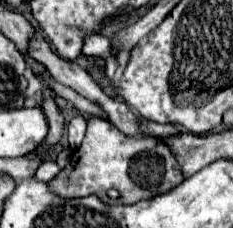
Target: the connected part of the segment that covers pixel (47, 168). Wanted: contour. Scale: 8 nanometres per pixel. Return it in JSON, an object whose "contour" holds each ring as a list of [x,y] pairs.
{"contour":[[[47,160],[47,162],[43,162],[43,164],[39,166],[35,178],[37,178],[37,180],[43,180],[43,182],[49,182],[49,180],[53,180],[53,178],[57,176],[59,170],[61,170],[61,168],[59,168],[53,160]]]}

